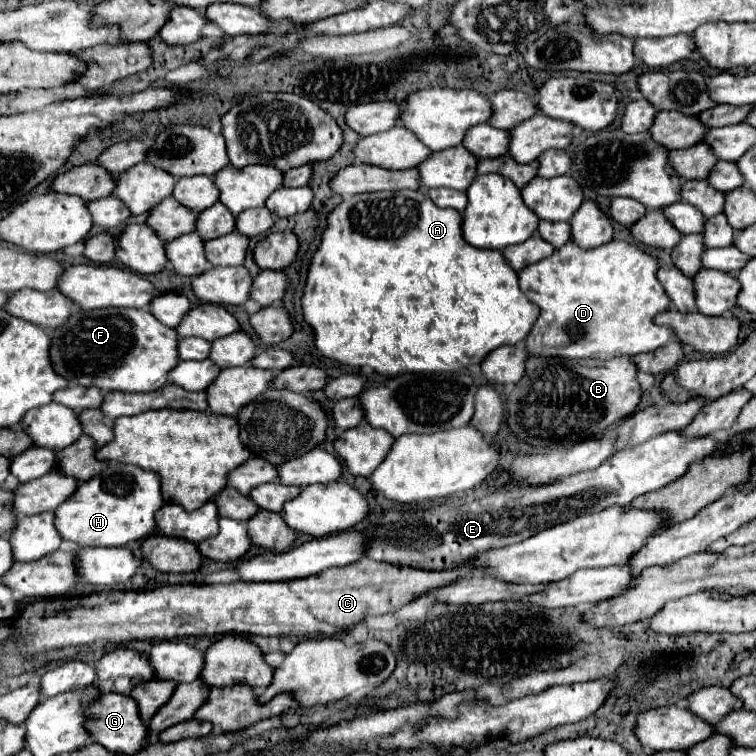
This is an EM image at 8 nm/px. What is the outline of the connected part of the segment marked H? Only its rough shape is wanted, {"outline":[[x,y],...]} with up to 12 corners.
{"outline":[[110,462],[54,510],[62,540],[126,546],[154,532],[160,478]]}

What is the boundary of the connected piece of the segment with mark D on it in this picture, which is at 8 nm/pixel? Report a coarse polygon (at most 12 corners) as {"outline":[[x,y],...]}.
{"outline":[[568,242],[520,270],[528,354],[664,346],[656,260]]}

